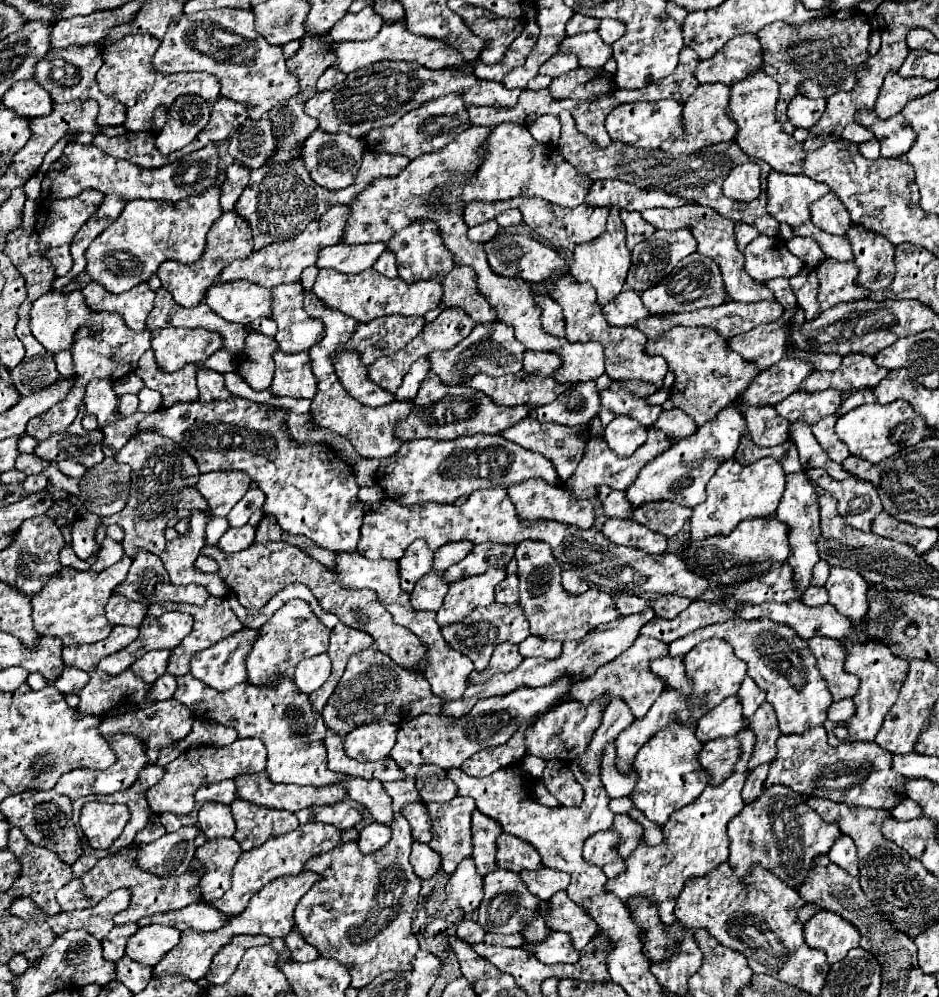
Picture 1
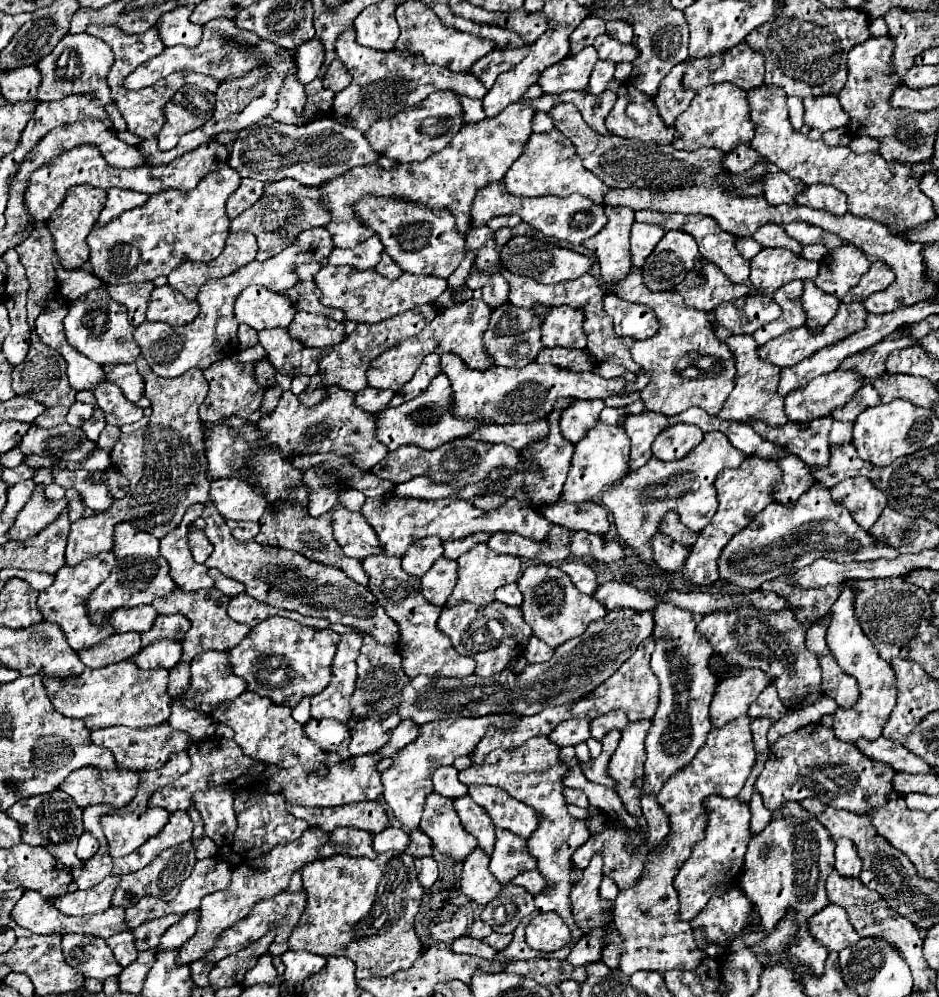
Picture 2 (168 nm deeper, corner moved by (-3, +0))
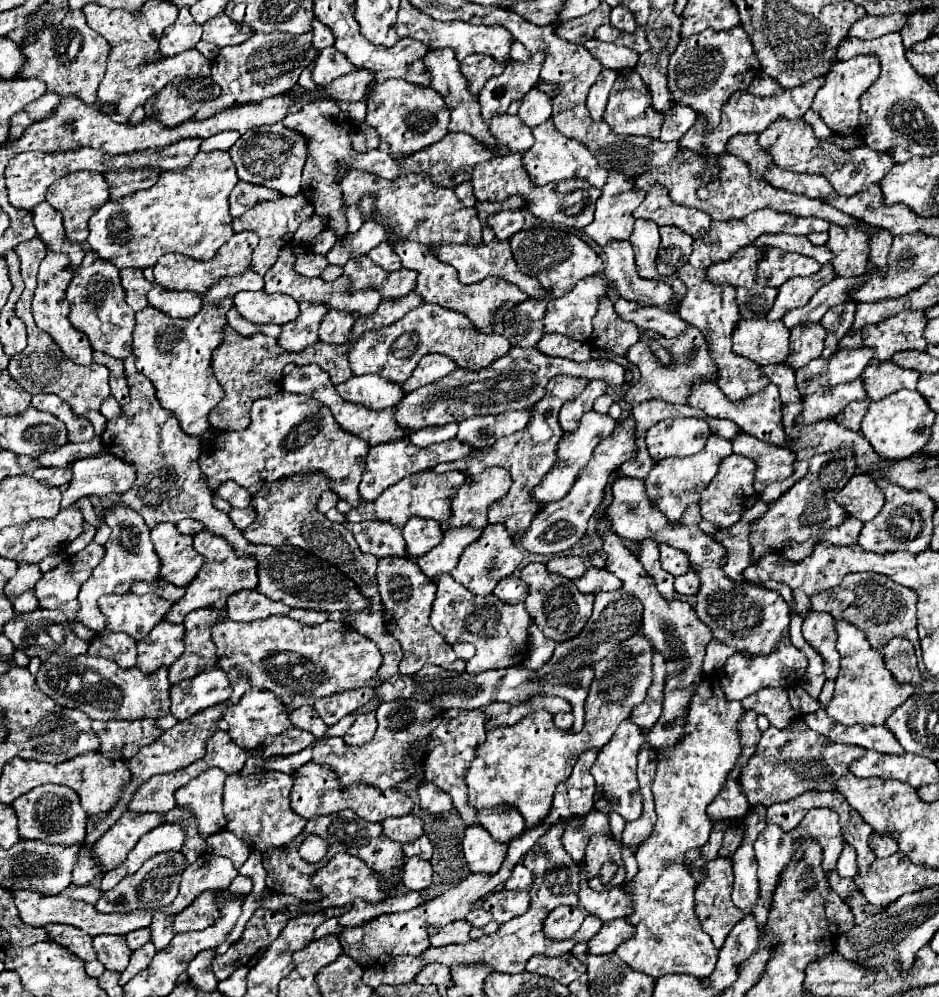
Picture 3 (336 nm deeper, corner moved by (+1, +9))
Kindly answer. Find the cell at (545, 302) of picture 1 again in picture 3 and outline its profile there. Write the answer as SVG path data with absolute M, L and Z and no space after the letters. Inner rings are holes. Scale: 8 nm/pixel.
M591 275L579 281L565 297L549 301L543 319L545 333L561 333L577 341L589 341L593 333L591 319L597 313L601 297L607 297L607 287L609 283L603 277Z

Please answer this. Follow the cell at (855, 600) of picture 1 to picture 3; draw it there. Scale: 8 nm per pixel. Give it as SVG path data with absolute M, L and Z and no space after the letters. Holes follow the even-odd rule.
M835 621L837 629L837 651L841 655L841 671L837 675L835 695L831 703L825 707L827 715L841 725L883 725L895 707L899 707L907 697L915 693L915 685L897 683L897 679L889 673L883 663L883 655L873 651L865 635L851 623Z

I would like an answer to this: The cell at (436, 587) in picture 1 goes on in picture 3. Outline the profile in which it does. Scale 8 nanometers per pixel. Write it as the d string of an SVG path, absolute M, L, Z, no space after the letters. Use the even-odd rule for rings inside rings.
M483 527L445 531L441 545L437 545L437 549L431 549L423 557L417 557L417 565L429 579L433 579L435 575L441 575L441 573L451 573L455 569L455 565L459 563L463 549L467 545L471 545L473 541L477 541L477 537L481 537L481 533L483 533Z

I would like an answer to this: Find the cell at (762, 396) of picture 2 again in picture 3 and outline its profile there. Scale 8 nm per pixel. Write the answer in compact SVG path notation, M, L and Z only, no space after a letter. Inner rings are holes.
M761 209L757 213L751 213L745 219L729 219L729 221L711 221L711 229L705 237L699 237L693 241L693 253L687 261L687 265L679 271L679 279L687 285L687 295L679 303L677 315L687 323L697 327L709 349L711 357L717 367L717 385L725 393L727 399L737 401L745 399L757 391L761 391L769 379L761 375L761 367L755 361L749 361L741 355L735 355L731 351L731 335L733 327L739 323L739 309L735 303L735 287L733 285L715 285L707 281L707 269L713 263L727 261L737 249L751 245L757 237L765 233L789 233L789 235L807 235L811 231L829 231L829 221L825 219L807 219L807 217L793 217L791 213L781 213L775 209Z

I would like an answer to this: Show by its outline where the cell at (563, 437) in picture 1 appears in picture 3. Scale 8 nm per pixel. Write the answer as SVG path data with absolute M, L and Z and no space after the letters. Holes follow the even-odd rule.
M509 411L489 417L471 417L459 423L457 439L465 441L465 445L473 445L473 449L481 449L493 445L497 439L505 435L521 431L527 423L529 411Z

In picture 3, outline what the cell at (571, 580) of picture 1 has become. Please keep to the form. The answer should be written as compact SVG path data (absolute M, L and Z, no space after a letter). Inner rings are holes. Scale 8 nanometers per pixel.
M559 555L559 557L551 557L545 565L551 573L557 573L561 577L567 579L577 579L585 573L587 565L583 557L573 557L573 555Z

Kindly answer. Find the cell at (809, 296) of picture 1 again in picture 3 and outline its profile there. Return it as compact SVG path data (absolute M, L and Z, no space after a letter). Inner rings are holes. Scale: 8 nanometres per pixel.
M817 323L793 327L789 339L789 357L785 357L785 361L781 363L791 369L805 367L809 361L821 357L823 339L825 339L825 329L821 329L821 325Z

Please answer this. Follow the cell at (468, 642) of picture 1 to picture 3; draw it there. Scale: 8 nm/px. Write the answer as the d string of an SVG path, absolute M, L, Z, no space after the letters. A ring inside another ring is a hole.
M443 573L433 581L437 585L437 595L431 611L431 625L437 633L445 637L449 645L467 641L473 643L477 653L467 661L467 673L483 673L489 669L507 669L521 665L527 657L529 625L533 623L529 611L523 603L509 605L499 601L495 595L471 595L461 583L457 583L449 573Z

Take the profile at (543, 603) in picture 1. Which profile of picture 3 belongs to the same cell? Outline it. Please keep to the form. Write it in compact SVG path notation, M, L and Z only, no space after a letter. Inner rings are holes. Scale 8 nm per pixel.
M531 563L523 567L521 571L521 581L529 587L529 595L525 599L525 607L531 613L535 625L553 641L561 643L567 641L569 637L575 637L581 633L585 623L589 621L593 613L593 601L595 595L583 595L571 579L565 579L561 575L549 573L543 563Z

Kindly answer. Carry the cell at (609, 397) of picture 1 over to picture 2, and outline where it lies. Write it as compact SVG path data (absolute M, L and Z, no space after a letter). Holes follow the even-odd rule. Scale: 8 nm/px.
M443 354L441 366L445 366L445 374L453 386L453 412L457 416L471 416L483 418L483 422L495 424L509 424L509 422L533 422L539 418L547 418L549 410L557 398L609 398L613 394L621 396L627 380L625 378L611 378L605 380L595 372L571 372L561 370L553 364L537 364L531 362L525 368L497 368L491 366L489 370L469 370L457 354Z

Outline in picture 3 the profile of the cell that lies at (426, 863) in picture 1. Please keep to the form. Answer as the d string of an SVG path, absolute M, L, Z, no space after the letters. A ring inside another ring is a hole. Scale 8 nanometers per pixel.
M407 857L405 859L401 879L403 879L403 885L409 891L427 889L431 885L431 875L433 875L433 869L431 869L429 861L423 861L423 859L417 859L417 857Z

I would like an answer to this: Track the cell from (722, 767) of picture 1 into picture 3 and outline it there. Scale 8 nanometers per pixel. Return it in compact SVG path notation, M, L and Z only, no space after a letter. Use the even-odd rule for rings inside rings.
M705 675L689 703L683 739L673 745L673 749L663 749L659 753L653 781L657 823L649 839L637 847L635 857L639 861L639 873L625 889L633 899L635 913L629 915L627 921L635 925L635 935L615 951L631 969L653 979L671 973L711 975L715 969L719 951L693 913L695 881L685 869L683 859L685 851L701 847L709 839L709 827L713 825L709 825L705 809L723 789L741 753L737 735L741 715L741 701L729 701L719 679Z

